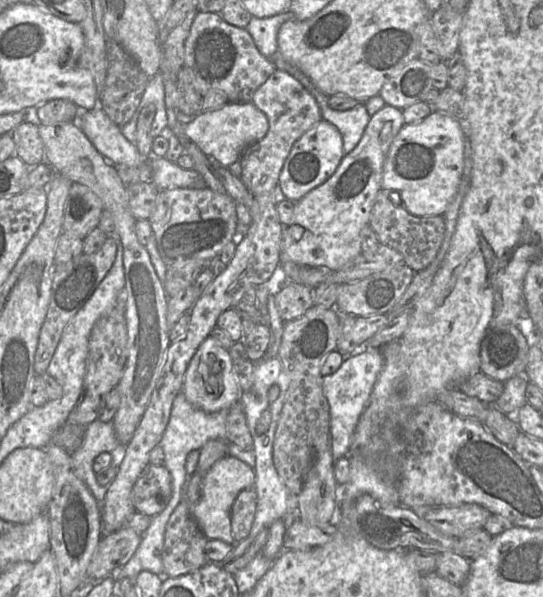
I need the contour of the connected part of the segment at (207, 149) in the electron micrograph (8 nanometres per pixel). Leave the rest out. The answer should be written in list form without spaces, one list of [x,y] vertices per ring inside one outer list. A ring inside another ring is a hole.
[[[228,102],[216,111],[202,111],[195,119],[187,124],[182,124],[184,133],[193,141],[208,157],[217,164],[228,167],[238,161],[247,146],[261,140],[268,132],[269,123],[266,115],[252,102]]]

